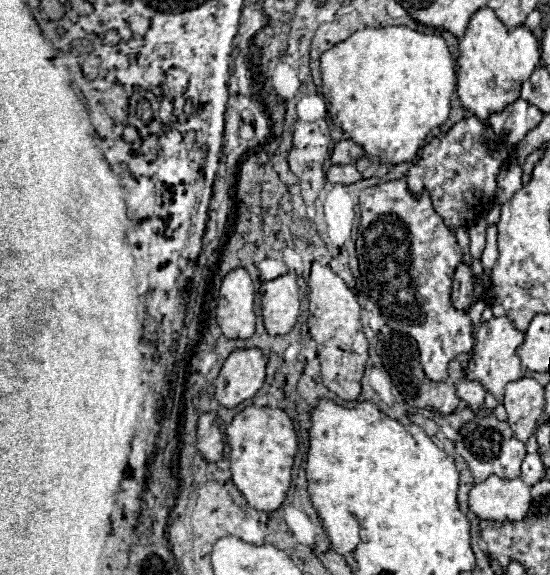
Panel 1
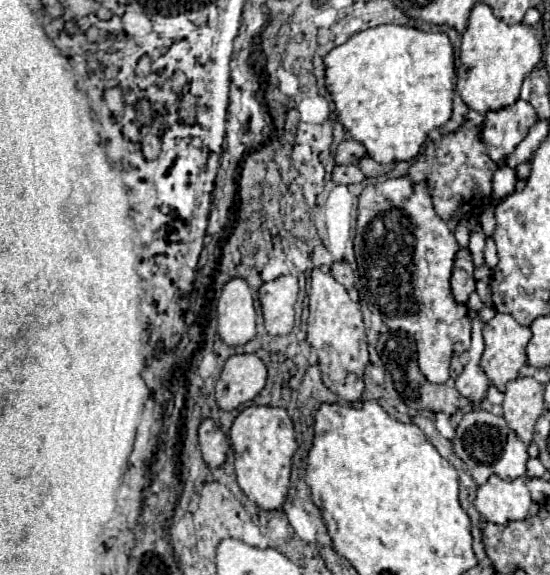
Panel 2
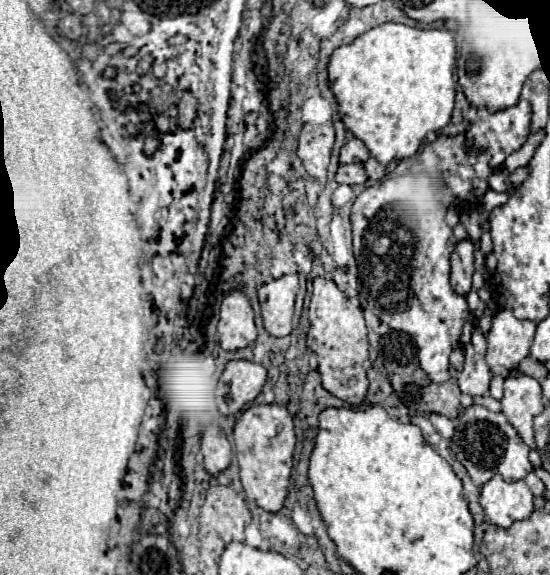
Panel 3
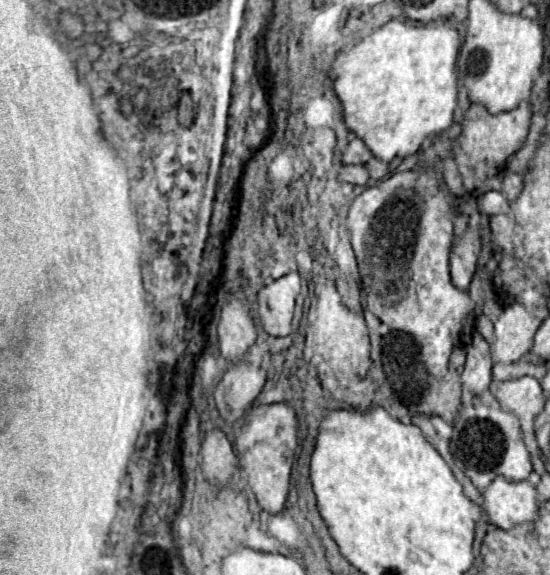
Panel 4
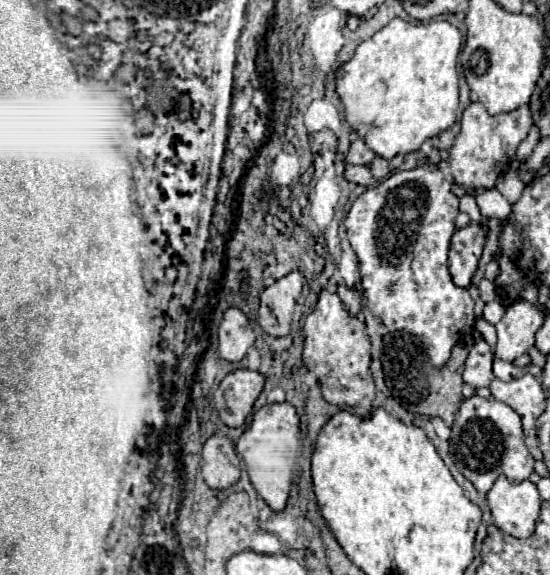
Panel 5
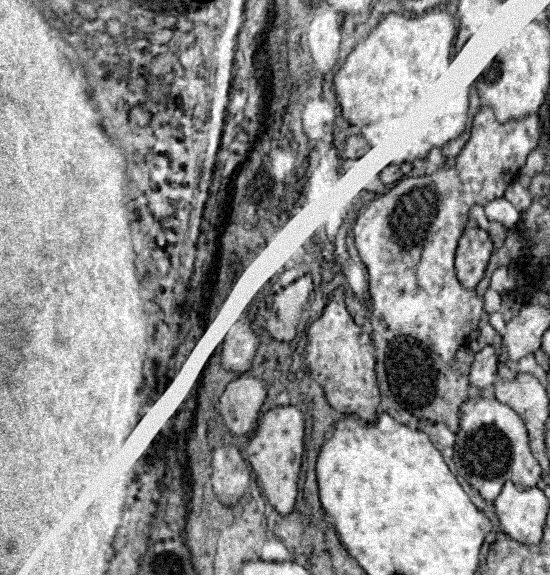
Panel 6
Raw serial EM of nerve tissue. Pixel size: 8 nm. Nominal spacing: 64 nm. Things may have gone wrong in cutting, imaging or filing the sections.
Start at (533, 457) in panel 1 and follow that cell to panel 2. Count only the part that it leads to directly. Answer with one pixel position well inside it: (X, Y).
(535, 469)

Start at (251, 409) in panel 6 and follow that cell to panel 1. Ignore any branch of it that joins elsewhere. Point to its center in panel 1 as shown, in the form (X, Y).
(243, 374)

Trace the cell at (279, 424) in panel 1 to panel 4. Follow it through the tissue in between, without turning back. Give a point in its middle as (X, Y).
(267, 445)

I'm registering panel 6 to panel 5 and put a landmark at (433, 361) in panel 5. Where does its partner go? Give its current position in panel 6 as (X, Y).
(438, 365)

